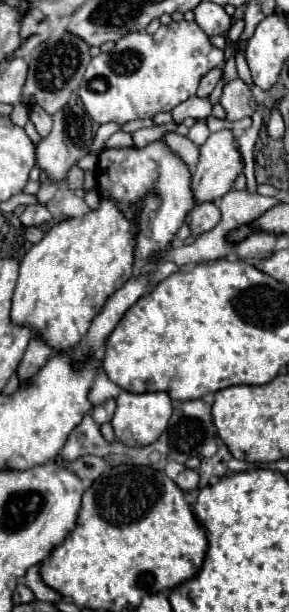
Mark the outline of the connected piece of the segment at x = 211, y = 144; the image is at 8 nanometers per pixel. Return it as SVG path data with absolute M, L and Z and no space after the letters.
M229 129L211 133L201 147L197 169L191 177L191 193L195 203L215 201L223 197L237 175L243 171L239 149L233 147L233 133Z

